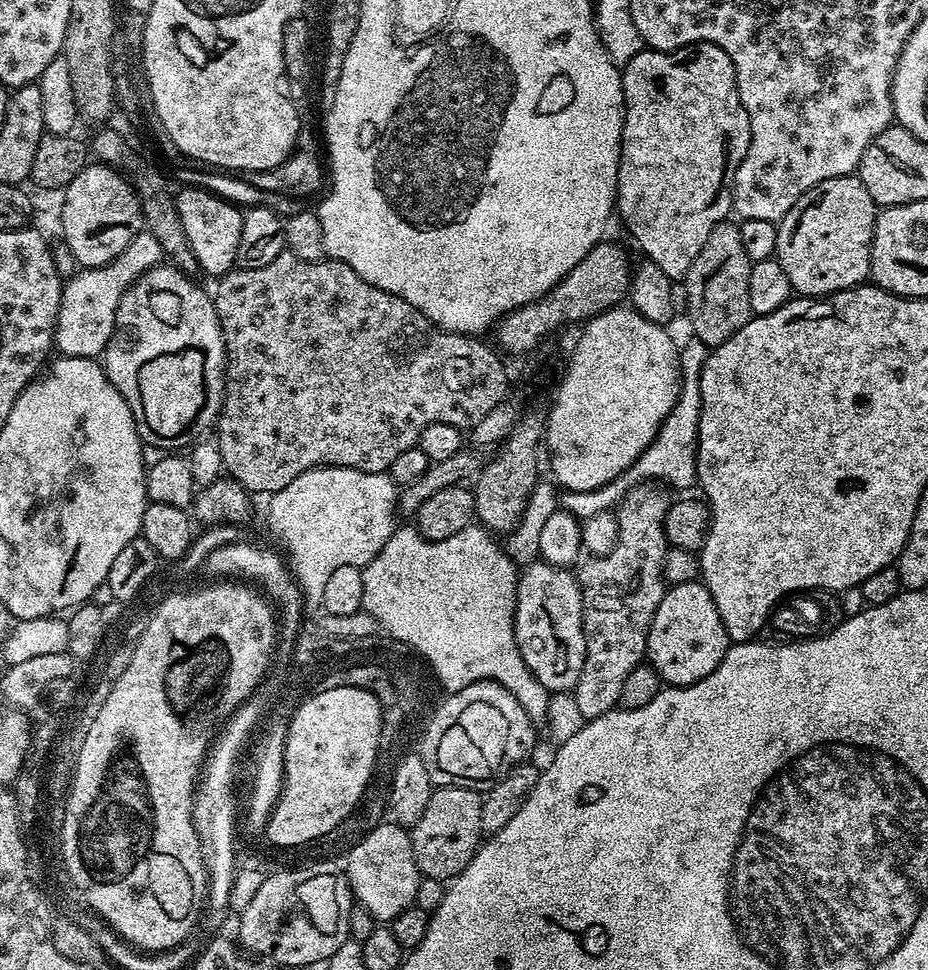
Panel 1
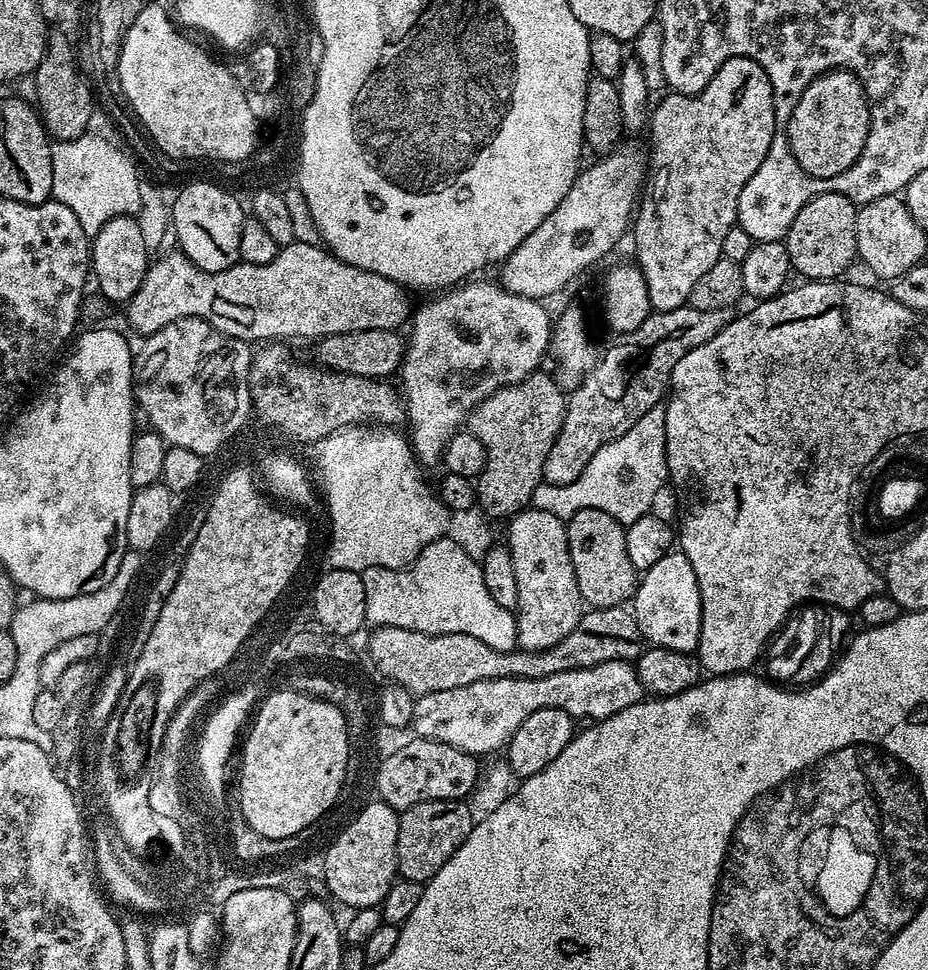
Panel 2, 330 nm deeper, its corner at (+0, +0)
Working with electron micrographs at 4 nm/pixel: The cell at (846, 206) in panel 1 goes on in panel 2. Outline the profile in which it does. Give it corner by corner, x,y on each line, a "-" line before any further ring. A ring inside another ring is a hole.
824,192
821,196
816,196
810,202
806,202
806,206
802,206
802,210
798,210
798,218
794,218
794,222
790,226
786,243
788,253
790,254
790,262
793,269
797,273
801,272
801,277
807,278
809,281
826,280
835,281
848,267
852,264
852,259
857,259
856,250
856,214
858,208
853,204
849,196
844,196
840,192

